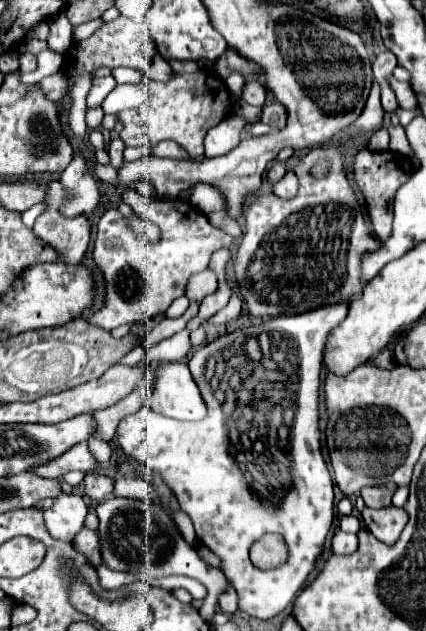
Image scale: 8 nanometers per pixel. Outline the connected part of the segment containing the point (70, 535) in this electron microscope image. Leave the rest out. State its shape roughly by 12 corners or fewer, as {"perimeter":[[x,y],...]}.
{"perimeter":[[60,492],[44,512],[52,536],[72,542],[88,506]]}

